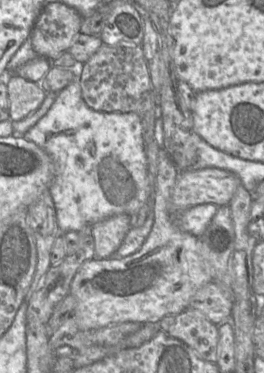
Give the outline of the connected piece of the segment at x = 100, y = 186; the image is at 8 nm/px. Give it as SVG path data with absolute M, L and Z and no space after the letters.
M78 73L68 86L58 92L48 112L23 137L45 150L53 161L55 175L50 185L50 194L62 233L78 232L111 216L129 214L150 204L141 117L135 112L99 112L91 109L82 98Z

